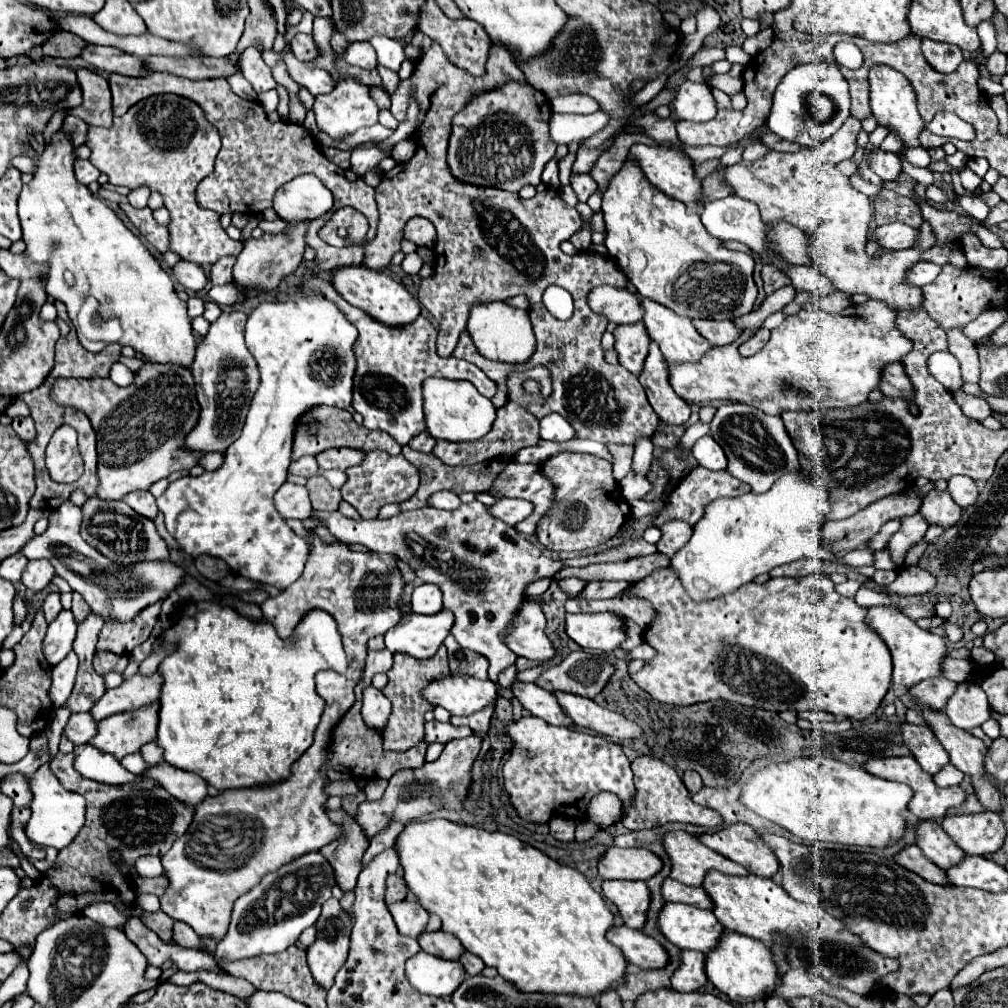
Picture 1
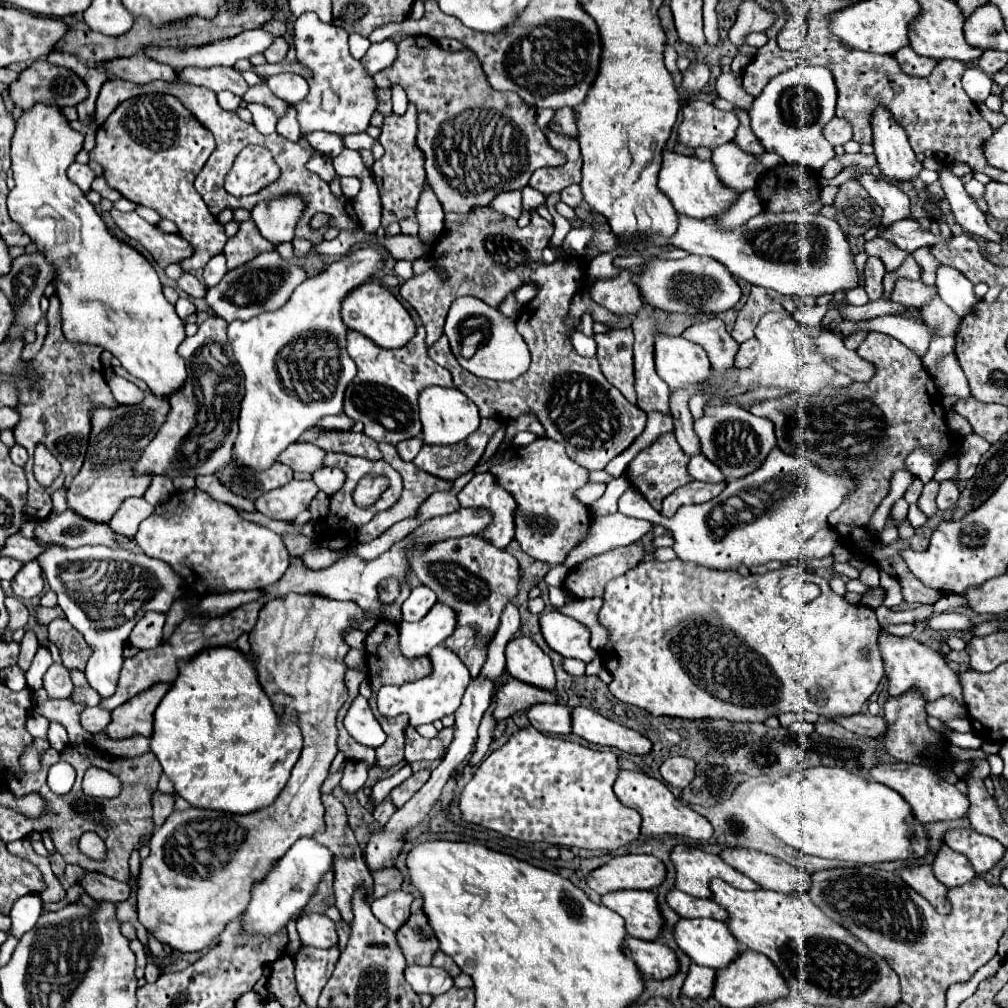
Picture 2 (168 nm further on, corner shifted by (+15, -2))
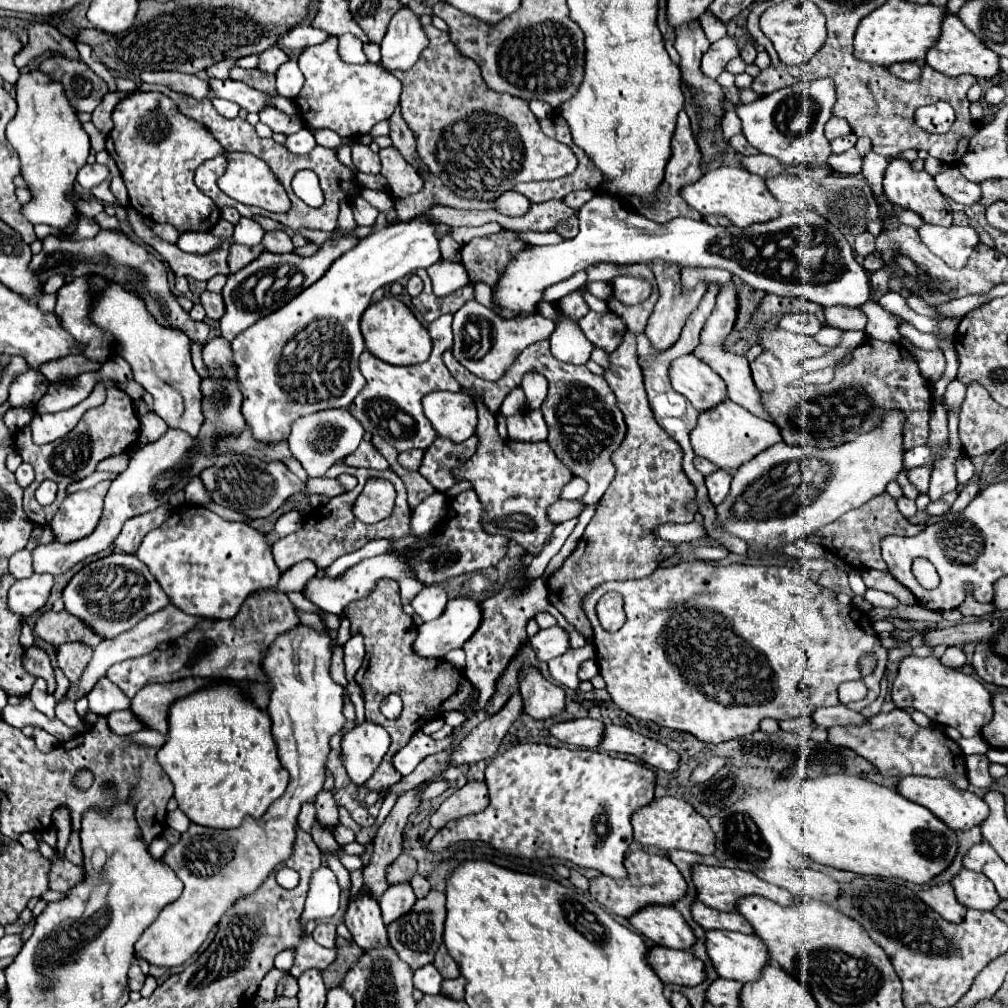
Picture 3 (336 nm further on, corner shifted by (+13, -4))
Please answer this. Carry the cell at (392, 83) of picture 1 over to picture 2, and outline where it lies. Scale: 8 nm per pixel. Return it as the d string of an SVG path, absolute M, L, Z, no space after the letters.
M406 37L398 43L398 57L390 69L374 73L376 87L400 85L418 109L418 145L426 155L426 181L440 199L444 211L468 213L476 205L488 205L498 193L528 185L530 175L540 167L557 167L566 158L556 152L536 125L536 107L530 107L518 93L496 91L488 85L478 57L470 51L444 51L430 37Z

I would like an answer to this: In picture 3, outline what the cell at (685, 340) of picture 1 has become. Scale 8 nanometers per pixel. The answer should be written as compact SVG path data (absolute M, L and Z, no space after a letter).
M684 355L670 367L672 387L698 411L716 407L726 399L726 383L696 355Z

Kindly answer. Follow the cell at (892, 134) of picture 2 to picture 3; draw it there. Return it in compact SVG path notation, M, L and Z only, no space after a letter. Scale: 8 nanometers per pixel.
M892 159L886 175L884 175L884 195L886 199L900 209L910 209L918 213L924 223L930 225L952 225L952 207L948 205L946 197L936 189L934 177L930 177L926 171L914 171L908 161L904 159Z

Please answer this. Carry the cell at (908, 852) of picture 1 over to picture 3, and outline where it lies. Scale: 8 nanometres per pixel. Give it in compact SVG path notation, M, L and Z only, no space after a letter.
M948 883L920 891L918 897L950 923L962 923L962 919L966 915L966 907L962 907L962 903L958 903L954 889Z

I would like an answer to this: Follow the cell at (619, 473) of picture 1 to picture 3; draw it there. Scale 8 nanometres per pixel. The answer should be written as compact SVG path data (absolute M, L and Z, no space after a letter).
M556 501L546 511L548 521L554 523L554 525L560 525L560 523L564 523L568 519L574 519L578 515L578 509L580 509L578 501Z

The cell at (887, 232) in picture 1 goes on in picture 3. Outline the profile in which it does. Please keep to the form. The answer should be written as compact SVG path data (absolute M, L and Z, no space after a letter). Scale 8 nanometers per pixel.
M922 225L918 233L922 243L954 269L962 269L974 247L980 243L978 231L972 225Z

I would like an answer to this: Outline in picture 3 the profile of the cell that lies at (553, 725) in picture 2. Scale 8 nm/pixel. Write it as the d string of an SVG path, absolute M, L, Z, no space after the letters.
M574 719L550 727L550 733L558 741L584 749L596 749L598 743L602 743L602 731L604 723L596 719Z

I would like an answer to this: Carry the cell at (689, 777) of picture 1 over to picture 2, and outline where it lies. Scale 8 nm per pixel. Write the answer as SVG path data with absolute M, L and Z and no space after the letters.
M688 757L666 759L664 765L660 767L660 773L662 773L662 779L668 785L684 789L692 781L692 777L694 777L694 761L688 759Z

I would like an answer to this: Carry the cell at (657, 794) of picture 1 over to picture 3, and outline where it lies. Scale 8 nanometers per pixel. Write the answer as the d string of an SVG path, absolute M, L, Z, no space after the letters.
M676 797L654 799L650 805L642 807L632 815L632 825L634 825L634 839L644 847L658 847L664 851L682 849L700 855L714 853L714 831L710 829L708 821L700 813L696 813L696 809L684 799Z

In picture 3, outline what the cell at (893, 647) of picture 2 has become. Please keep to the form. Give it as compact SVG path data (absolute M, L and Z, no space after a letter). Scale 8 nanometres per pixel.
M904 657L898 667L898 675L892 685L892 701L898 709L922 711L932 723L954 727L962 737L980 735L982 727L992 719L992 695L990 691L970 675L958 669L944 667L936 657Z

